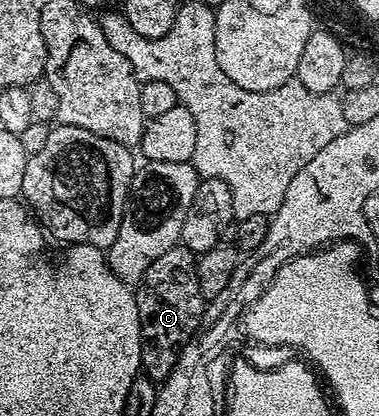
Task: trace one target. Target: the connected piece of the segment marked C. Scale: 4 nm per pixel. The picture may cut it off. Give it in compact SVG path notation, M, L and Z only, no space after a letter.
M182 245L175 246L149 267L137 287L135 294L143 337L141 367L144 376L156 383L166 381L179 359L180 350L200 328L206 300L197 281L197 261L195 253Z

